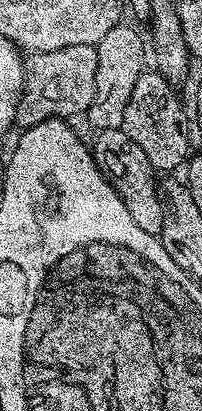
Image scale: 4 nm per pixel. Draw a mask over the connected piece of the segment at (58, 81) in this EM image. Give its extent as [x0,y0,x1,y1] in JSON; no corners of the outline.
[17,40,97,128]

